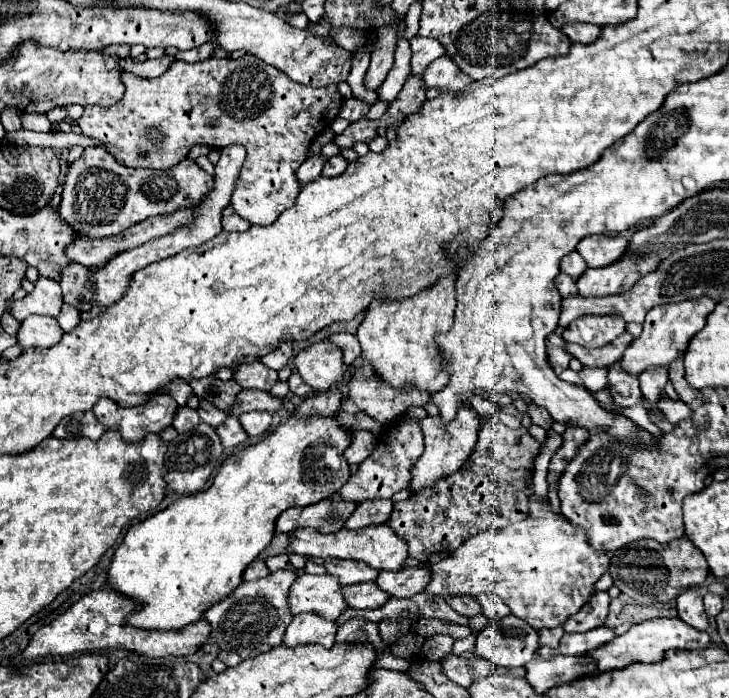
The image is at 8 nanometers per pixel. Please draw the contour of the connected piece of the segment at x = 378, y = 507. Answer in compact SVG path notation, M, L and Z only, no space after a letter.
M378 499L378 501L362 501L358 509L346 521L348 529L360 529L368 525L382 525L388 523L390 513L394 509L392 499Z

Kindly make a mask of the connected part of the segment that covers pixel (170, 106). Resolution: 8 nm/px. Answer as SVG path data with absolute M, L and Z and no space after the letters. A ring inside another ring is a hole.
M246 55L242 59L210 57L200 63L174 61L170 69L156 79L146 79L124 71L122 83L126 91L118 105L84 109L84 115L76 121L82 133L86 137L102 141L106 151L110 151L110 155L120 165L142 169L170 169L178 165L178 161L182 161L194 145L208 145L214 149L224 149L234 143L244 145L248 155L242 165L242 173L236 181L230 205L242 219L252 225L270 225L282 215L282 211L294 205L300 191L296 171L306 161L312 141L320 133L330 129L344 103L336 85L328 85L324 89L300 85L286 77L286 73L282 73L280 69L274 69L272 65L264 63L254 55ZM152 127L162 133L159 142L153 142L150 137L146 137L146 129Z

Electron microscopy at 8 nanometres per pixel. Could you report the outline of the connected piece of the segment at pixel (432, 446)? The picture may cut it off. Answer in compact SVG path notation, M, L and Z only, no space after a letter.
M466 403L462 409L458 409L454 421L450 421L450 425L442 425L440 417L426 417L420 421L422 431L424 431L424 453L422 457L414 463L412 467L412 481L410 481L410 489L414 489L416 493L432 487L436 481L440 481L446 475L452 475L454 471L458 471L462 467L462 463L470 457L476 441L478 441L478 429L480 429L480 415Z

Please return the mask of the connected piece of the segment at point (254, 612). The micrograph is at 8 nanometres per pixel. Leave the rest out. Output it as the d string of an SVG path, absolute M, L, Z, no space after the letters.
M280 569L258 581L242 583L232 595L212 605L206 611L206 619L212 625L210 641L216 643L222 651L238 653L242 659L248 659L250 653L258 645L264 645L264 643L270 647L282 645L284 631L292 621L292 613L288 605L288 591L296 577L298 575L294 571Z

